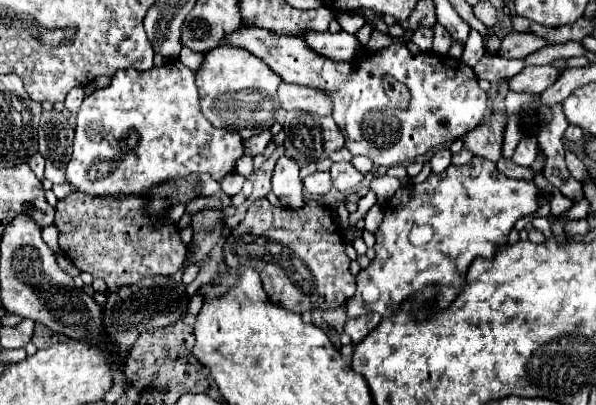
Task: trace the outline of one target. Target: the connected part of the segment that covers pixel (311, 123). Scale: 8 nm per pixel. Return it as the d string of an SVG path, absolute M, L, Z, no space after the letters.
M303 110L287 112L283 130L287 134L285 148L291 152L291 158L299 164L307 160L325 160L331 152L345 146L345 136L341 128L335 126L331 116L305 114Z

